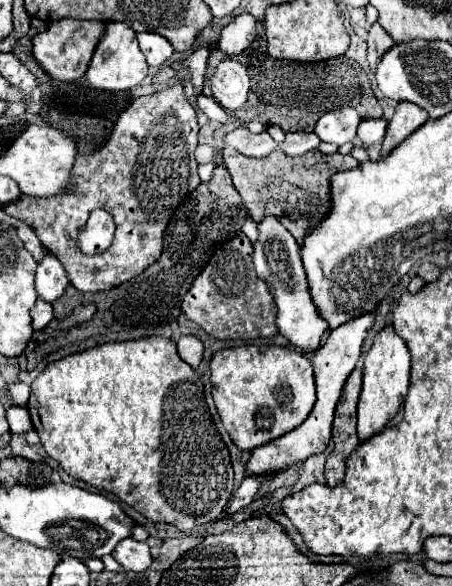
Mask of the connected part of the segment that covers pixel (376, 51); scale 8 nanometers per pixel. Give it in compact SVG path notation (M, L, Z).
M373 23L373 27L369 29L369 37L367 37L367 53L369 53L369 63L371 63L371 69L375 71L375 65L379 61L379 57L391 47L391 43L395 43L387 31L379 25L379 23Z

